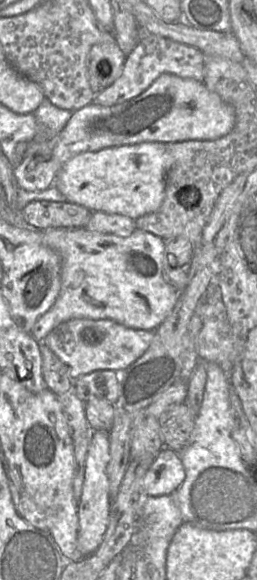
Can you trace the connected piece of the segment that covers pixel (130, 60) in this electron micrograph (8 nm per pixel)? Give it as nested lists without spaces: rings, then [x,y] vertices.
[[[140,31],[139,42],[134,50],[126,56],[121,76],[112,85],[96,94],[94,102],[101,106],[113,106],[133,99],[143,93],[164,73],[203,81],[205,57],[204,53],[192,46]]]

